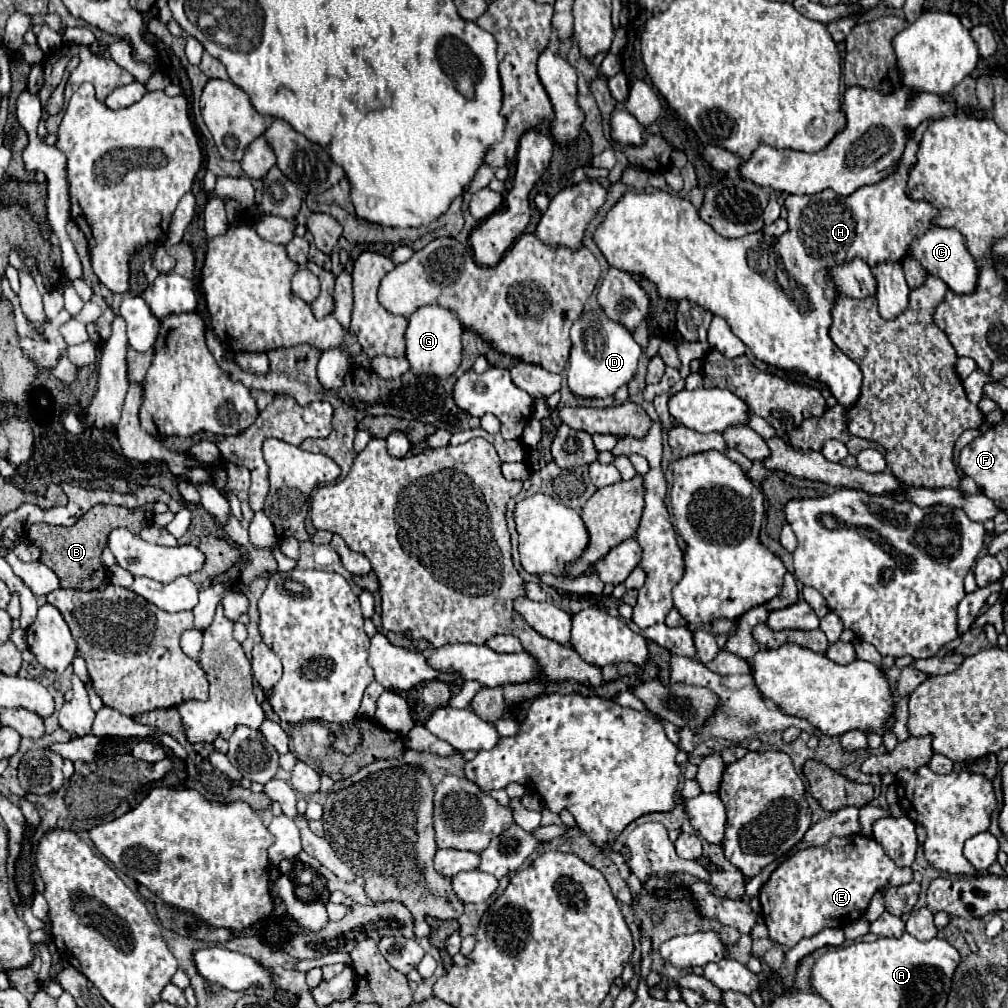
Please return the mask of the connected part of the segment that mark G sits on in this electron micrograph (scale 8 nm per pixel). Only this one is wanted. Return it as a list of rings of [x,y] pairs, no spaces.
[[[440,305],[420,307],[410,315],[406,329],[406,357],[410,361],[410,371],[436,377],[452,375],[462,359],[462,335],[464,327],[454,311]]]

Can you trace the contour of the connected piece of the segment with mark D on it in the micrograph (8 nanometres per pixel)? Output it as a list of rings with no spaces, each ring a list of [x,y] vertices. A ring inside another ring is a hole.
[[[602,309],[584,311],[570,329],[572,349],[568,361],[568,385],[572,393],[580,397],[608,397],[614,391],[628,383],[638,365],[642,353],[640,345],[632,339],[632,333],[618,321],[610,321]]]

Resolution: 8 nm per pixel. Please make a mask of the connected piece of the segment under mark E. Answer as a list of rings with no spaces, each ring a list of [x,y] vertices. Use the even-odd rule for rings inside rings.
[[[866,835],[832,837],[824,845],[802,849],[782,863],[760,889],[758,897],[768,937],[790,949],[820,929],[844,929],[864,915],[870,899],[878,891],[906,885],[912,879],[914,871],[910,867],[898,867],[884,853],[882,845]]]

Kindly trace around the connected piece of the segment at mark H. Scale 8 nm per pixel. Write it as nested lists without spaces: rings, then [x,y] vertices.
[[[908,131],[906,149],[894,173],[874,185],[864,185],[856,189],[848,197],[842,197],[830,189],[816,195],[790,195],[786,199],[790,219],[788,231],[780,239],[764,237],[762,231],[758,231],[756,235],[726,239],[700,219],[698,209],[690,201],[680,199],[678,195],[666,191],[626,191],[608,211],[604,221],[596,227],[594,243],[612,267],[648,277],[652,283],[656,283],[660,297],[676,301],[686,299],[698,303],[714,315],[724,317],[732,333],[744,341],[744,345],[756,355],[756,359],[776,365],[780,369],[806,373],[810,379],[826,383],[836,401],[844,407],[850,407],[860,395],[862,371],[834,345],[828,335],[832,321],[828,317],[828,309],[832,309],[832,297],[836,297],[836,289],[828,277],[828,267],[850,261],[854,257],[864,259],[868,265],[902,261],[908,253],[910,241],[932,225],[932,217],[936,217],[936,207],[926,201],[912,201],[906,195],[908,169],[912,167],[912,161],[916,161],[916,149],[918,143],[914,139],[914,131]]]

